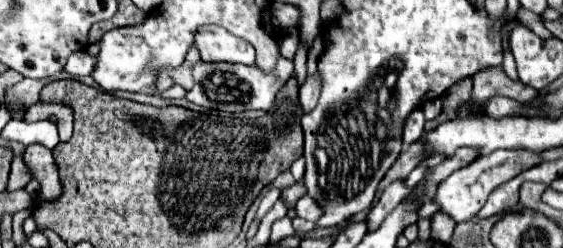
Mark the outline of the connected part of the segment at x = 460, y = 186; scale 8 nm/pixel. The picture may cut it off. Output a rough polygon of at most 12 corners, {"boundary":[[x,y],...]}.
{"boundary":[[497,150],[453,172],[435,202],[471,220],[495,186],[541,164],[541,154]]}

